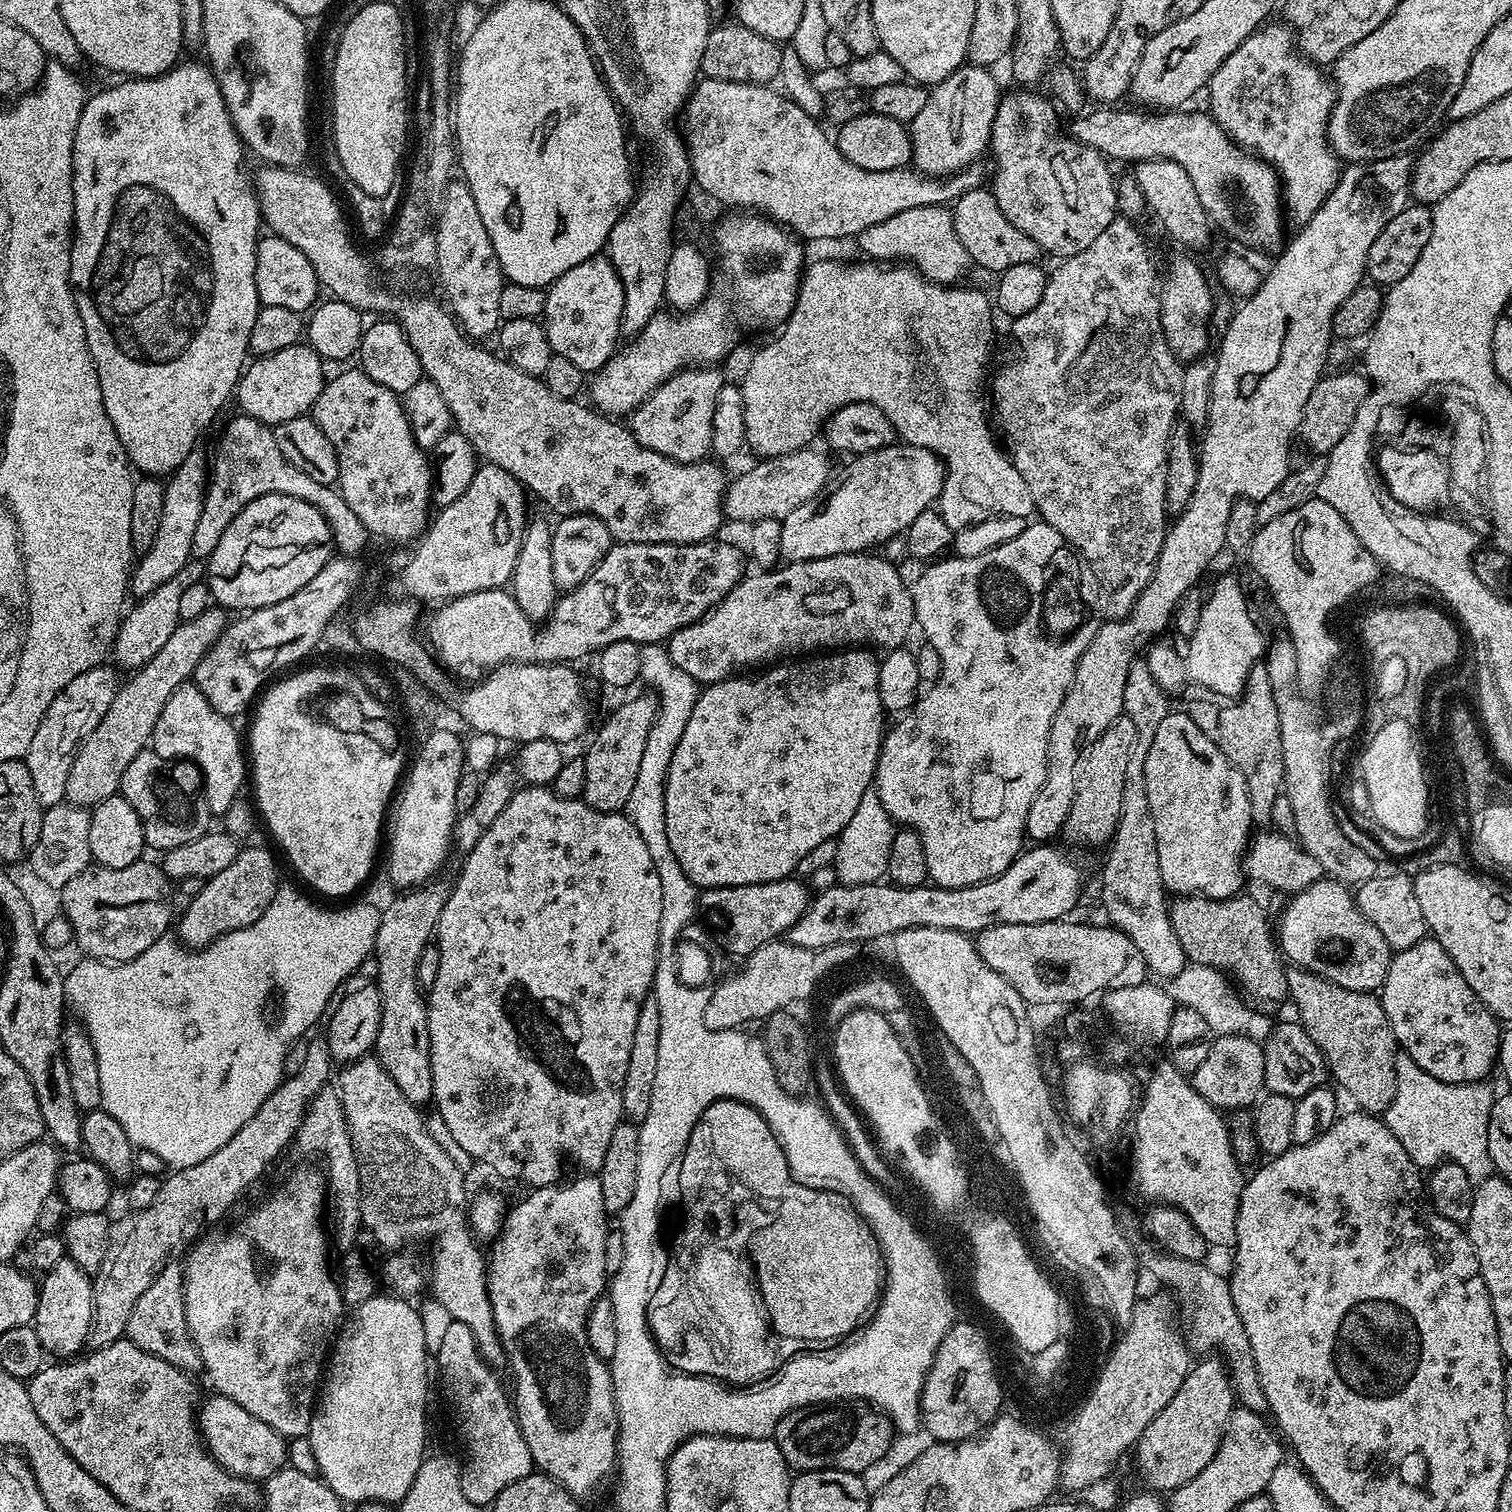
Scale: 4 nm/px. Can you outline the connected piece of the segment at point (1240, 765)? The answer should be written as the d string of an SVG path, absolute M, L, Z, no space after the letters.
M1263 662L1256 664L1244 683L1242 695L1235 702L1192 700L1186 705L1188 717L1226 754L1226 758L1242 774L1246 782L1246 794L1250 798L1250 814L1256 826L1271 825L1274 814L1274 798L1284 791L1284 767L1282 766L1282 730L1278 730L1278 706L1274 706L1274 694L1270 686L1270 674Z

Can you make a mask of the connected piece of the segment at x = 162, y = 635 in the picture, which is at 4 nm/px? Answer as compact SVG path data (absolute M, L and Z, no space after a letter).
M190 559L181 572L174 578L170 578L170 582L162 582L162 586L158 586L158 590L154 590L149 596L137 599L136 605L133 608L131 605L123 613L120 629L116 635L116 643L112 645L111 650L114 660L116 656L117 662L115 661L115 663L121 669L123 669L122 667L128 668L127 670L143 668L146 662L150 662L150 658L154 658L154 654L158 654L158 650L162 650L162 646L166 646L170 634L174 634L174 630L182 623L178 614L178 606L182 602L182 590L186 590L186 586L201 583L205 576L205 561Z

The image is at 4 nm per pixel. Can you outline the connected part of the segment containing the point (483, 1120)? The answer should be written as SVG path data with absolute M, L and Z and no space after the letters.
M524 786L506 802L506 810L490 822L482 838L478 838L478 846L467 852L463 860L464 869L456 884L454 880L440 921L436 923L434 946L440 952L438 978L434 978L426 992L435 1111L473 1161L480 1163L481 1160L508 1180L521 1180L532 1188L544 1188L561 1179L564 1160L573 1160L585 1173L599 1173L614 1126L622 1123L622 1086L626 1066L630 1066L630 1046L634 1046L634 1025L638 1023L642 1002L649 999L653 991L656 974L662 897L653 859L634 822L628 820L624 812L599 812L583 799L567 800L557 796L551 787Z

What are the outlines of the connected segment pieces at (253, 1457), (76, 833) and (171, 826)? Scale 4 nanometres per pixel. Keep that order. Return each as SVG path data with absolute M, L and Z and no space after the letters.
M219 1394L205 1399L198 1408L198 1427L208 1455L213 1456L227 1472L243 1480L263 1482L281 1472L288 1462L288 1445L262 1418L254 1418L250 1410L242 1410L238 1402Z
M62 803L53 808L44 809L42 818L42 834L38 834L38 842L34 842L34 850L30 857L32 872L44 884L53 890L59 890L70 882L77 874L82 874L93 863L90 850L90 818L91 811L79 804Z
M151 750L140 752L134 758L134 762L130 762L130 766L126 766L126 774L122 774L119 795L124 796L126 802L130 802L130 806L134 806L134 810L138 810L138 818L142 822L142 830L144 831L144 842L149 849L160 848L159 850L167 850L174 846L186 846L186 842L194 842L194 838L202 838L202 834L206 834L213 827L214 817L212 811L209 810L208 803L204 801L200 768L197 764L192 763L191 760L167 760L159 756L157 752Z

